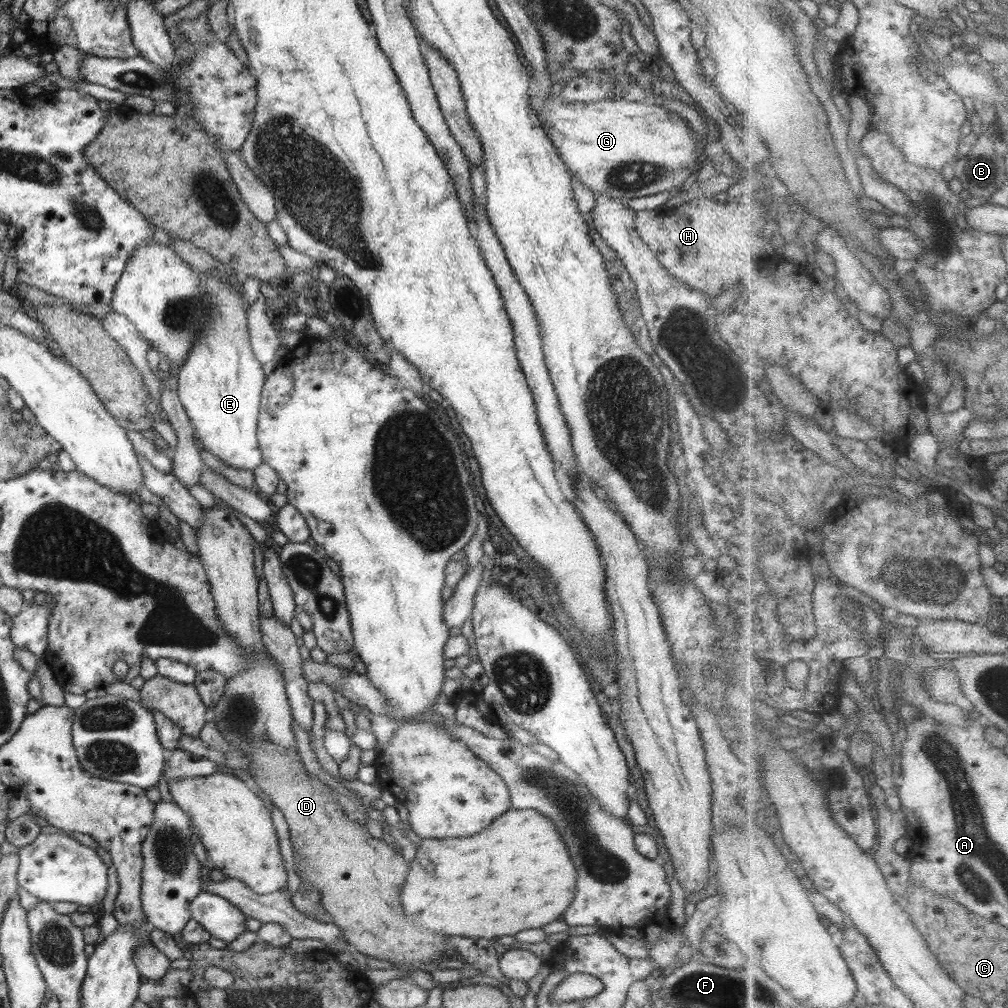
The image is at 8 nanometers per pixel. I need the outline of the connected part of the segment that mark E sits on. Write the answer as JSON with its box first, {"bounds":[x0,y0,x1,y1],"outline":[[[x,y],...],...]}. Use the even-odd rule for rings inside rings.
{"bounds":[177,273,266,471],"outline":[[[212,273],[199,276],[201,287],[211,302],[211,313],[205,320],[199,335],[193,340],[185,361],[177,372],[177,394],[192,421],[195,436],[215,457],[231,467],[253,471],[264,463],[257,441],[257,422],[261,405],[261,393],[266,374],[262,363],[256,358],[251,347],[251,336],[247,317],[248,305],[235,293],[222,277]]]}

